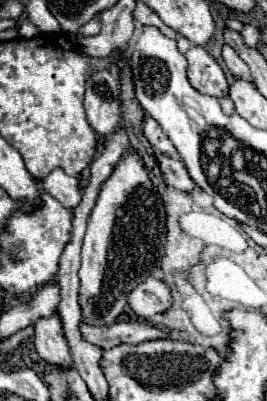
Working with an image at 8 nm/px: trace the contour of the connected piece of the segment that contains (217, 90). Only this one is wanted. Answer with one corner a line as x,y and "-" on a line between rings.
191,46
185,54
187,58
187,78
195,90
201,94
223,98
227,96
227,80
215,58
201,46

